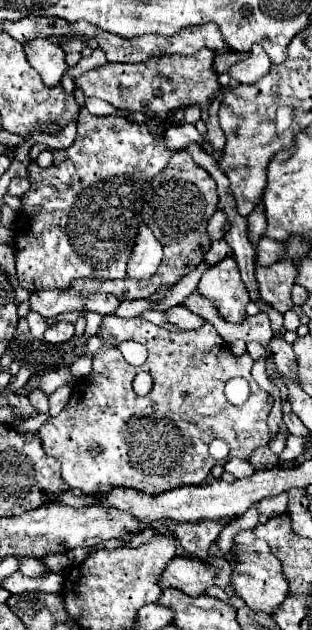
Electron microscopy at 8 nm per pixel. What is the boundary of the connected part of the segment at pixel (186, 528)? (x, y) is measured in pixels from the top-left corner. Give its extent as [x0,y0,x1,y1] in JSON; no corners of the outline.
[151,519,233,561]

